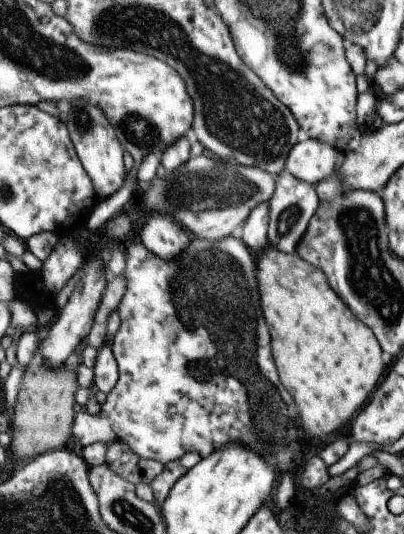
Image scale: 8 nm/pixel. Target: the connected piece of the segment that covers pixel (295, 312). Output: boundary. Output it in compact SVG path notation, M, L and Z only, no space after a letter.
M274 245L266 246L262 250L260 258L257 260L257 278L259 280L259 289L261 292L261 302L263 304L263 311L266 314L268 320L268 326L271 331L271 345L273 350L273 355L275 358L275 365L279 370L279 375L281 381L284 383L284 386L287 386L287 389L291 391L292 396L296 399L298 406L301 410L301 420L306 434L311 436L322 436L322 434L328 434L332 430L336 430L338 426L342 426L370 396L370 392L376 388L376 385L384 376L384 373L387 370L386 365L382 362L383 350L380 348L378 341L376 340L375 334L372 334L371 327L368 327L365 323L360 322L348 307L338 298L338 295L330 288L328 284L326 275L315 266L312 266L311 262L304 260L298 252L292 254L285 253L284 251L278 250Z

